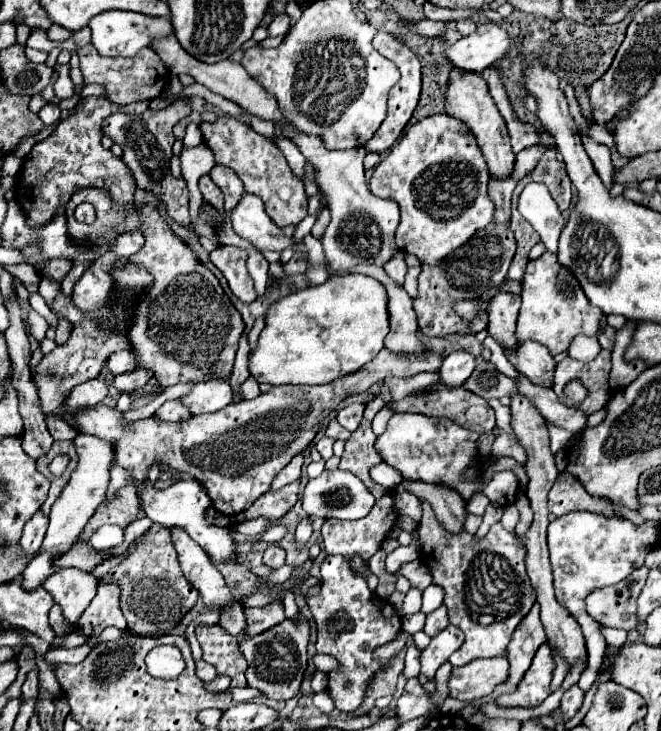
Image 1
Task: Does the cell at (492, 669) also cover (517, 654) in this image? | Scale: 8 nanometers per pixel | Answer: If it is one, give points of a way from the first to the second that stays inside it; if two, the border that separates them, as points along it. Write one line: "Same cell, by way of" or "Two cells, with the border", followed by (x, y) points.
Two cells, with the border (469, 702), (473, 700), (478, 700), (483, 696), (491, 695), (499, 684), (502, 684), (507, 680), (507, 678), (509, 677), (509, 661), (506, 657)

